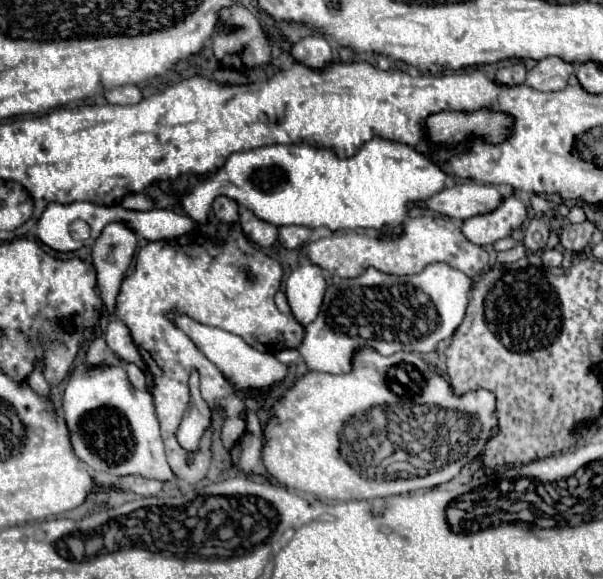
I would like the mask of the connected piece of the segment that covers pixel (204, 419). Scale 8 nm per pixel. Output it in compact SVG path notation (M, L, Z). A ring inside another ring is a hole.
M197 370L191 372L189 388L191 388L191 402L189 402L187 410L183 414L183 420L177 428L177 442L181 444L181 448L185 448L189 452L197 452L201 436L211 426L211 408L199 394Z

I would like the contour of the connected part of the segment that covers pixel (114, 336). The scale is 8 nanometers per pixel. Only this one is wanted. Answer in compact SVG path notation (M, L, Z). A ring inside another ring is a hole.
M113 318L109 322L107 332L105 332L105 340L107 340L107 346L113 350L113 354L121 362L125 362L125 364L127 362L133 362L139 368L143 368L143 358L141 358L141 354L137 352L135 344L133 344L133 338L129 334L129 328L121 320Z

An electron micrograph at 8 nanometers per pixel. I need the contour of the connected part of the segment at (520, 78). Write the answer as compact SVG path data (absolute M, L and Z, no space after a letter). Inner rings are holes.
M513 64L513 66L501 68L495 74L495 80L493 82L501 84L501 86L517 86L517 84L523 84L525 82L525 74L527 74L527 70L521 64Z

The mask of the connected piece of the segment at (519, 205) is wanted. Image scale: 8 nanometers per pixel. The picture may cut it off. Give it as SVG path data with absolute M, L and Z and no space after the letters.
M507 196L495 210L467 218L463 222L463 234L479 246L491 246L499 238L505 238L517 230L525 218L525 204L515 196Z

